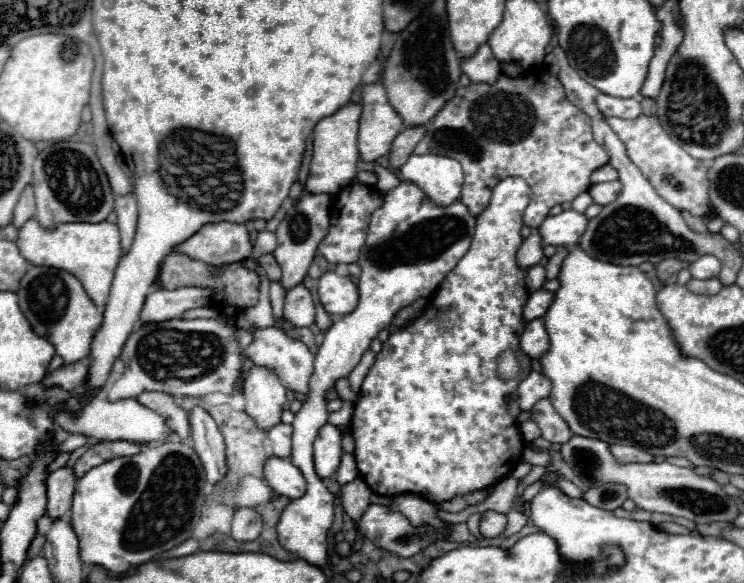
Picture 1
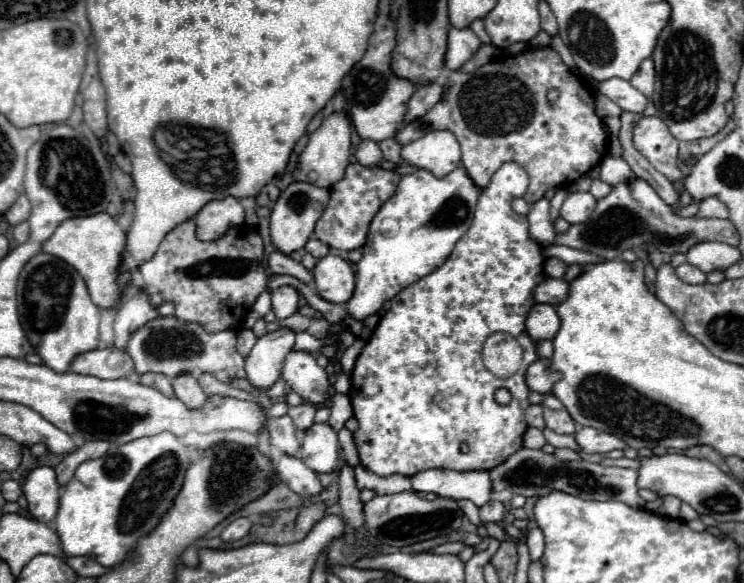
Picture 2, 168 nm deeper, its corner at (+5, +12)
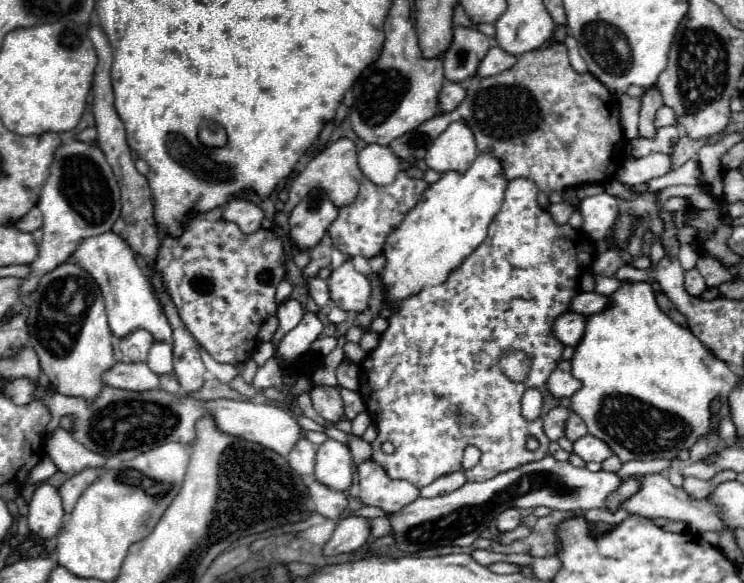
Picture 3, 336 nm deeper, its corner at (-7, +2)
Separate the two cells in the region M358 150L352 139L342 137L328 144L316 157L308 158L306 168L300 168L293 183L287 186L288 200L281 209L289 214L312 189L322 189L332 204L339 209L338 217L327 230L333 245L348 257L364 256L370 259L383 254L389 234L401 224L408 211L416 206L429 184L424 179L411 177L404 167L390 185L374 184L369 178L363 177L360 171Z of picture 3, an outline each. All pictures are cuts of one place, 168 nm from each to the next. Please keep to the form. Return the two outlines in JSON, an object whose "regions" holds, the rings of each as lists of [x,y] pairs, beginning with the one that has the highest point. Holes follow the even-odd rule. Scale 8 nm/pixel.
{"regions":[[[[342,137],[336,142],[328,144],[323,151],[319,151],[316,157],[308,158],[306,168],[304,170],[300,168],[293,183],[287,186],[289,196],[287,202],[281,206],[282,211],[289,214],[312,189],[322,189],[323,192],[326,192],[332,204],[338,209],[341,206],[352,204],[357,198],[363,177],[358,164],[358,150],[359,148],[352,139]]],[[[404,167],[390,185],[377,185],[369,178],[362,177],[357,198],[349,206],[341,206],[338,217],[328,227],[327,234],[332,238],[333,245],[348,257],[364,256],[370,259],[383,254],[389,234],[420,201],[428,185],[424,179],[411,177]]]]}

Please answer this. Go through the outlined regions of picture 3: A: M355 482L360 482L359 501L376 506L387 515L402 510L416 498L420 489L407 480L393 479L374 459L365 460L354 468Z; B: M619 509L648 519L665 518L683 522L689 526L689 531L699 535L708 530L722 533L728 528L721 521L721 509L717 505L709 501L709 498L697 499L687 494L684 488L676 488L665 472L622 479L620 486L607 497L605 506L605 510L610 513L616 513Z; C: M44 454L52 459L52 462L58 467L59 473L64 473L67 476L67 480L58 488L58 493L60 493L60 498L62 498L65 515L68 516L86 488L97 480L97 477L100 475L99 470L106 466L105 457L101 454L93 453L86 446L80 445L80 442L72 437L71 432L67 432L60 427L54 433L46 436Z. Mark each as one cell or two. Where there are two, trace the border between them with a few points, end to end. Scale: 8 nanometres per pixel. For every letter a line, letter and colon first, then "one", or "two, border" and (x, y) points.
A: one
B: two, border (638, 476), (640, 480), (639, 489), (620, 506), (621, 508)
C: two, border (98, 470), (87, 467), (67, 477)

